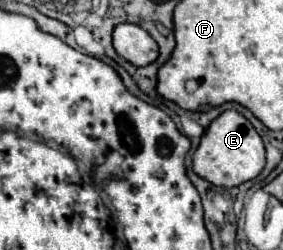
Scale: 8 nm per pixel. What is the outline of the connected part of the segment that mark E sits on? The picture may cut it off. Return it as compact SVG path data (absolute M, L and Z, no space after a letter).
M225 110L221 112L205 130L195 154L193 154L193 170L199 174L203 180L231 188L239 186L247 180L253 180L265 166L265 148L263 140L253 128L253 124L241 116L237 110Z

